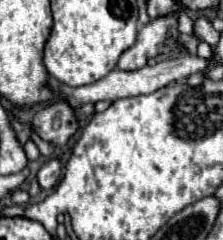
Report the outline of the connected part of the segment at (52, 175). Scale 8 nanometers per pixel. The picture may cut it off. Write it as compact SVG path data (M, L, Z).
M50 158L50 160L40 168L40 172L38 172L38 184L40 184L40 188L44 188L44 190L54 188L56 182L58 182L58 176L60 176L60 160Z

